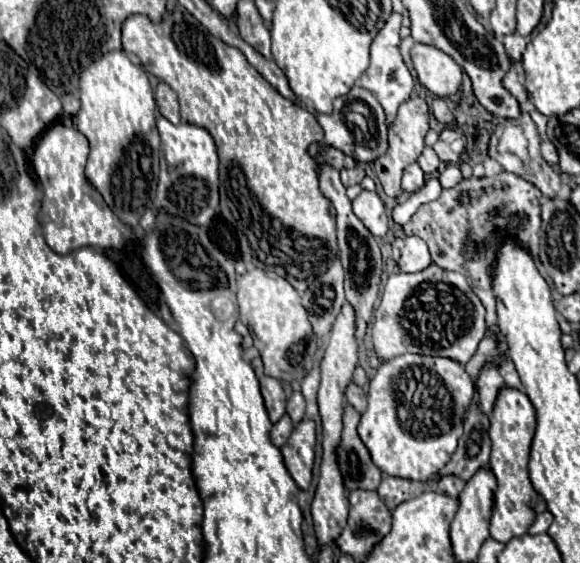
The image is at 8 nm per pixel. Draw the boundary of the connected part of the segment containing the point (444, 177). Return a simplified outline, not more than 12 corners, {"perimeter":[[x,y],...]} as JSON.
{"perimeter":[[446,163],[438,175],[442,187],[454,187],[462,179],[458,165]]}

